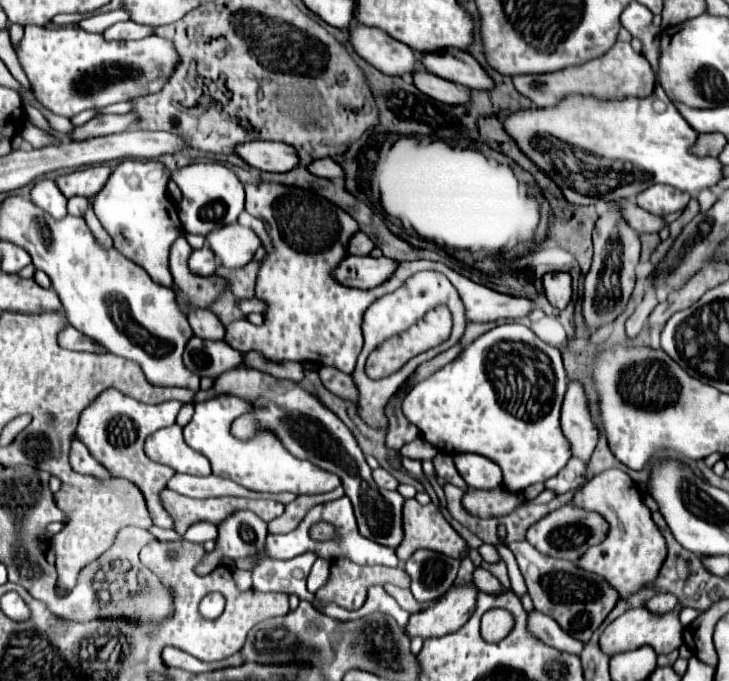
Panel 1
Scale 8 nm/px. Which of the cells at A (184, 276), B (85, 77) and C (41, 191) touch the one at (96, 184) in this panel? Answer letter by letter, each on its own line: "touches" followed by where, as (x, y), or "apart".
A: apart
B: apart
C: touches (59, 189)

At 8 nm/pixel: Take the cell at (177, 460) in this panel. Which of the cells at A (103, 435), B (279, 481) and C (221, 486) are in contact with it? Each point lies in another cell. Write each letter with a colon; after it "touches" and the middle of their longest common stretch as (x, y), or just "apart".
A: touches (152, 458)
B: touches (199, 452)
C: touches (193, 474)

